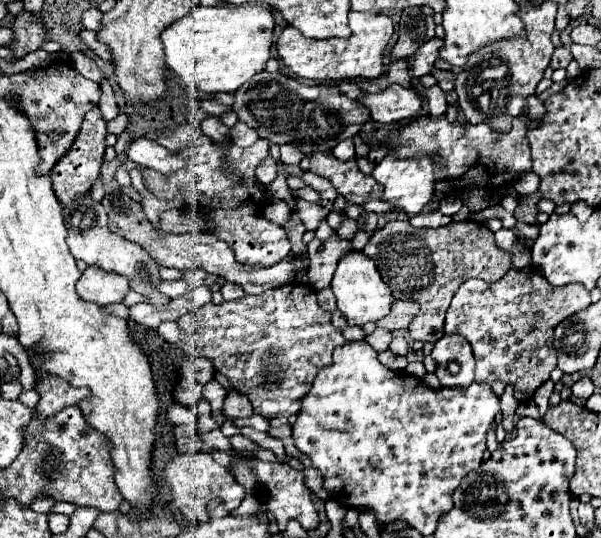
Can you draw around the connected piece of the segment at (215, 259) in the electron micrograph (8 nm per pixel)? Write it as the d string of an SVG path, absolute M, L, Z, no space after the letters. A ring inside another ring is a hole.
M105 194L101 200L107 216L109 216L109 228L115 234L121 234L123 238L129 238L131 242L139 242L153 260L157 260L159 266L171 266L179 270L191 270L191 268L203 268L209 274L223 276L227 282L235 282L243 286L245 294L261 294L263 290L269 290L271 286L285 286L293 282L293 256L287 256L279 264L271 268L259 268L259 266L241 266L235 258L233 252L225 242L221 242L213 234L159 234L149 220L145 218L141 204L131 200L125 194Z

